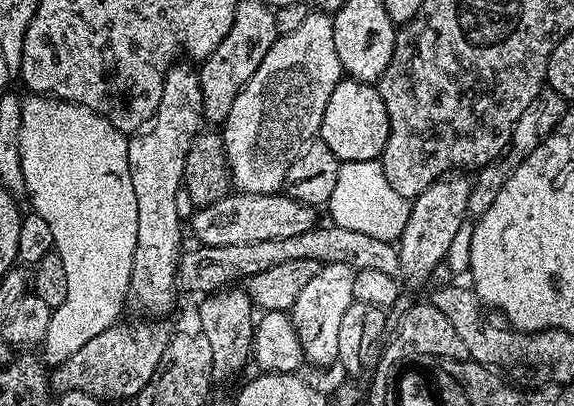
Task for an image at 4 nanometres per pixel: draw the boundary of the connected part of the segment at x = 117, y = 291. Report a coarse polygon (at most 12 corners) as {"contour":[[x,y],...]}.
{"contour":[[21,103],[27,202],[67,272],[43,361],[118,325],[139,212],[129,138]]}

